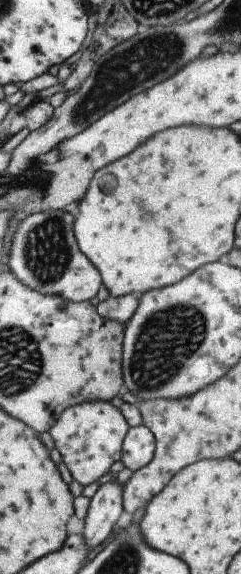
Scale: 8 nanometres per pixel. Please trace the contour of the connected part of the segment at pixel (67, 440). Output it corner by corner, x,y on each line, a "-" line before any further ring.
83,402
66,408
50,427
49,434
71,478
84,486
96,482
116,460
120,461
121,444
128,429
120,410
112,404

